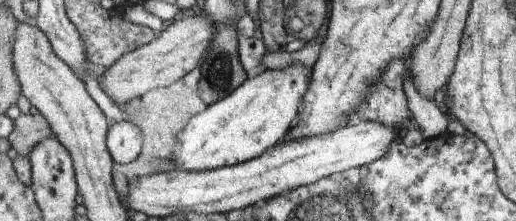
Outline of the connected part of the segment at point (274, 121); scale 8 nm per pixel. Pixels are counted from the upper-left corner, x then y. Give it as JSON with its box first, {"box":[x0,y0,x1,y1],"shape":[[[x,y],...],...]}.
{"box":[169,63,314,173],"shape":[[[293,63],[281,71],[263,70],[237,87],[229,97],[209,105],[195,115],[177,135],[169,157],[175,167],[189,173],[201,173],[243,164],[261,157],[270,148],[286,140],[295,119],[301,112],[314,67]]]}

